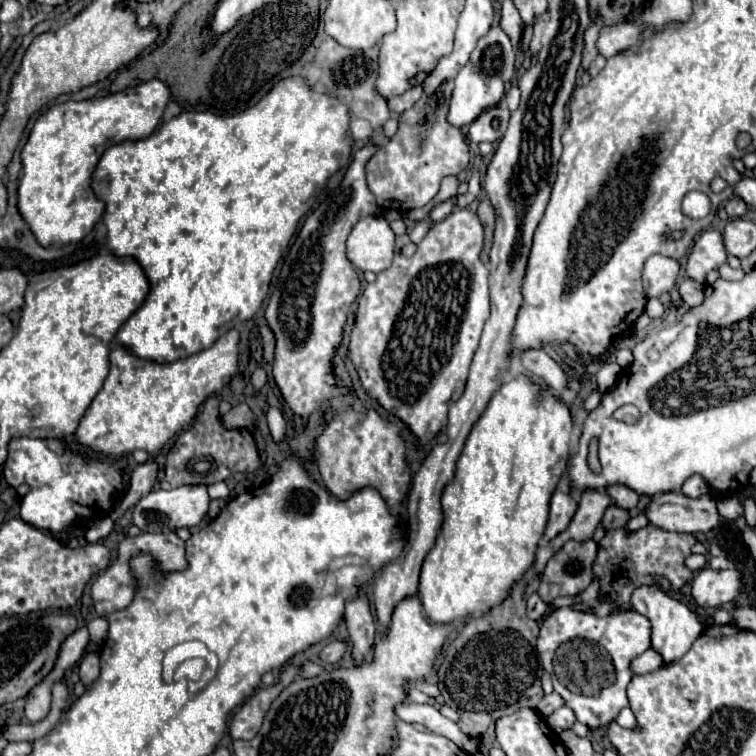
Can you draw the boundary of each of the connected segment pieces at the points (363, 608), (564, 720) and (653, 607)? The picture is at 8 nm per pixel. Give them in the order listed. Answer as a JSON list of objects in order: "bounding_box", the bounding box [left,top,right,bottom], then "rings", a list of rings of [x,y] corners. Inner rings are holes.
[{"bounding_box":[344,590,376,664],"rings":[[[360,590],[356,598],[346,602],[344,620],[350,632],[350,640],[352,640],[352,658],[358,664],[370,658],[372,646],[374,646],[374,632],[376,632],[374,618],[370,614],[370,602],[364,590]]]},{"bounding_box":[546,706,574,734],"rings":[[[562,706],[562,708],[558,708],[552,716],[548,716],[546,722],[548,722],[548,726],[550,726],[552,730],[556,730],[556,732],[560,734],[562,730],[572,728],[572,724],[574,724],[574,712],[572,712],[568,706]]]},{"bounding_box":[632,586,704,664],"rings":[[[656,586],[638,588],[632,594],[632,606],[634,606],[636,612],[640,612],[642,616],[646,616],[650,620],[650,624],[652,624],[652,650],[662,656],[664,664],[672,664],[672,662],[680,660],[680,656],[684,656],[684,652],[688,652],[692,642],[704,630],[704,626],[698,620],[698,616],[684,602],[664,594]]]}]

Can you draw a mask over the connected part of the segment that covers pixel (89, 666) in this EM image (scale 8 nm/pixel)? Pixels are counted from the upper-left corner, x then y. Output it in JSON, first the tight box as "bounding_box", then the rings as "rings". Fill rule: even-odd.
{"bounding_box":[78,652,100,686],"rings":[[[86,652],[80,660],[80,666],[78,666],[78,674],[80,674],[80,680],[84,682],[84,686],[90,686],[98,674],[100,674],[100,662],[98,662],[98,654],[96,652]]]}

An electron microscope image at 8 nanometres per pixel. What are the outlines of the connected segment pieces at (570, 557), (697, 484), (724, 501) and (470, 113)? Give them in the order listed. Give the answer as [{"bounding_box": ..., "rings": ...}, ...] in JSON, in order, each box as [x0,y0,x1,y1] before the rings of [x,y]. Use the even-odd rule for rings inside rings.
[{"bounding_box":[538,540,596,604],"rings":[[[570,540],[552,556],[542,572],[538,594],[546,604],[558,596],[576,596],[592,582],[592,562],[596,558],[596,542]]]},{"bounding_box":[682,474,710,498],"rings":[[[694,474],[694,476],[690,476],[690,478],[684,482],[682,492],[684,492],[686,496],[690,496],[690,498],[698,498],[698,496],[708,494],[708,492],[710,492],[710,486],[708,486],[708,482],[706,482],[704,476]]]},{"bounding_box":[718,496,744,520],"rings":[[[724,496],[724,498],[718,500],[718,512],[726,520],[736,520],[736,518],[744,516],[744,506],[742,506],[740,498],[736,498],[736,496]]]},{"bounding_box":[446,24,516,128],"rings":[[[494,24],[490,28],[490,32],[478,40],[476,50],[472,52],[468,64],[458,72],[446,120],[452,126],[462,128],[466,124],[472,124],[476,120],[476,116],[480,112],[484,112],[486,108],[496,106],[504,96],[506,82],[510,82],[514,76],[514,62],[516,62],[516,54],[510,44],[510,38],[502,32],[502,28],[498,24]]]}]

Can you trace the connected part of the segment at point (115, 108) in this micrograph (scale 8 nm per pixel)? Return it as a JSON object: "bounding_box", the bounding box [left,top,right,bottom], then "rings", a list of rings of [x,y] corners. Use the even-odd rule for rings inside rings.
{"bounding_box":[18,80,170,248],"rings":[[[148,80],[142,82],[130,90],[110,94],[106,98],[98,100],[84,100],[84,102],[66,102],[52,106],[46,114],[42,114],[34,128],[30,130],[30,136],[20,152],[22,158],[22,178],[18,182],[18,212],[24,216],[24,222],[28,228],[32,228],[32,234],[36,236],[36,242],[44,248],[62,248],[66,244],[80,242],[92,226],[100,220],[104,212],[104,204],[96,200],[90,182],[92,172],[104,154],[106,148],[112,144],[120,144],[120,140],[142,140],[144,136],[150,136],[160,122],[160,116],[170,100],[170,90],[160,80]]]}

